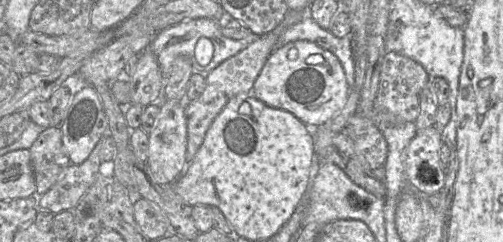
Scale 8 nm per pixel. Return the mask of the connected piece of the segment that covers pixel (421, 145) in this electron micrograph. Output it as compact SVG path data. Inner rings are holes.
M435 126L417 130L406 152L404 168L413 188L429 196L445 185L445 173L441 167L439 149L442 133Z

